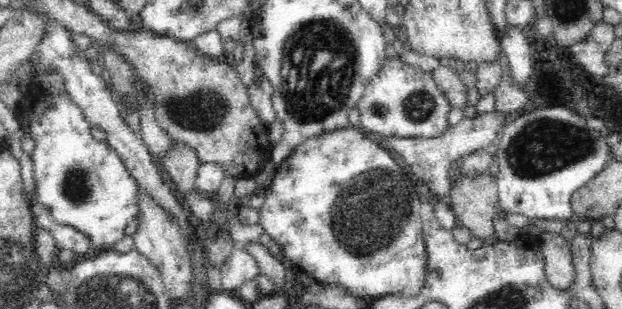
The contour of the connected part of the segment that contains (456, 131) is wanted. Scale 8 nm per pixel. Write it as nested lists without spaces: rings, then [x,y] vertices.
[[[496,110],[492,112],[480,112],[472,119],[464,118],[456,125],[448,127],[438,137],[403,138],[378,136],[380,140],[386,143],[390,151],[394,151],[394,153],[398,153],[402,157],[406,165],[410,167],[410,172],[413,176],[418,177],[420,181],[428,185],[438,195],[438,199],[444,199],[444,197],[448,197],[451,190],[449,169],[446,169],[446,167],[456,167],[459,160],[466,155],[485,148],[489,149],[489,147],[498,141],[506,117],[507,115]]]

